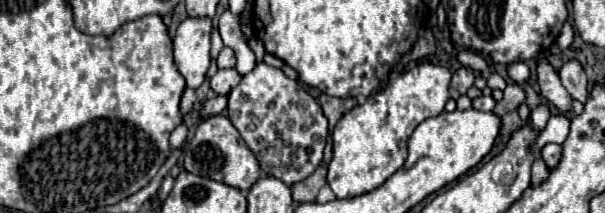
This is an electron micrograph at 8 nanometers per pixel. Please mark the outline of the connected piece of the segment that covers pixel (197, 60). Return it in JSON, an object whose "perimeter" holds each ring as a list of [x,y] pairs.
{"perimeter":[[[187,18],[179,24],[173,38],[175,66],[187,86],[197,90],[209,70],[209,46],[213,24],[209,18]]]}

